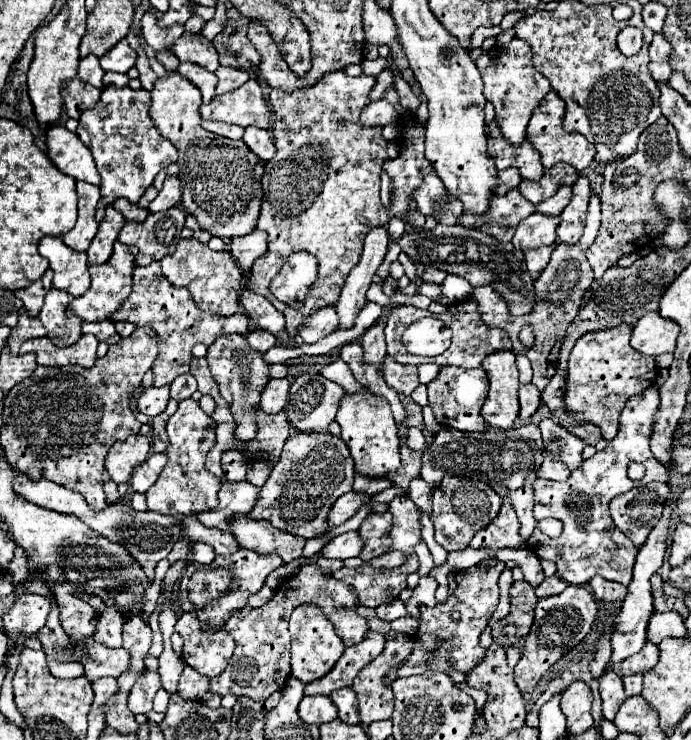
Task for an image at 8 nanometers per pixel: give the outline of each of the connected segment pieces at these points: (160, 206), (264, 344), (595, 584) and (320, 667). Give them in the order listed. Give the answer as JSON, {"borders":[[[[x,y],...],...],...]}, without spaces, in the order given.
{"borders":[[[[166,177],[162,191],[160,191],[158,197],[148,205],[150,213],[154,213],[154,211],[166,211],[166,209],[170,209],[170,207],[176,207],[176,205],[180,203],[180,195],[182,195],[182,189],[180,189],[178,177]]],[[[252,329],[248,335],[248,345],[250,349],[258,351],[258,353],[266,353],[270,347],[276,345],[276,337],[272,337],[268,331],[262,331],[262,329]]],[[[592,577],[590,581],[592,593],[596,593],[596,597],[600,601],[624,601],[628,595],[628,587],[616,581],[608,581],[604,577]]],[[[304,603],[292,611],[290,637],[292,637],[292,675],[302,683],[324,677],[346,649],[346,645],[334,633],[332,623],[312,603]]]]}

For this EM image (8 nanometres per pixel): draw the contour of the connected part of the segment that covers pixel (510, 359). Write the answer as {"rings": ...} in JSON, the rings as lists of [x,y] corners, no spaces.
{"rings":[[[496,351],[482,361],[490,391],[482,407],[484,421],[494,429],[510,429],[518,417],[518,369],[512,351]]]}

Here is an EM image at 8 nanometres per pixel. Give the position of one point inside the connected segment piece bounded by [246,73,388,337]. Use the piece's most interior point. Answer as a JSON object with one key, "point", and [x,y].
{"point":[322,188]}

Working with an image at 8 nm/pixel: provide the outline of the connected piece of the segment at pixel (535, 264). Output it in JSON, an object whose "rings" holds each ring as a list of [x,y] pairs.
{"rings":[[[550,245],[550,247],[544,247],[544,249],[530,249],[526,251],[526,265],[528,265],[528,271],[534,279],[538,279],[542,275],[542,271],[546,269],[548,261],[550,261],[550,253],[556,245]]]}

